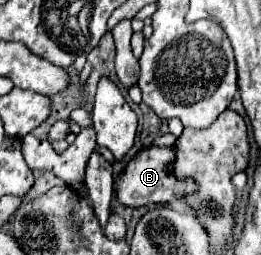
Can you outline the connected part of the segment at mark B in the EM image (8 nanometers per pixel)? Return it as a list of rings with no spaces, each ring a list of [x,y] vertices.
[[[146,147],[138,151],[126,169],[114,179],[114,193],[116,199],[126,207],[142,207],[152,203],[168,203],[170,199],[180,199],[180,195],[192,193],[192,181],[180,181],[172,175],[172,161],[174,161],[174,147]]]

